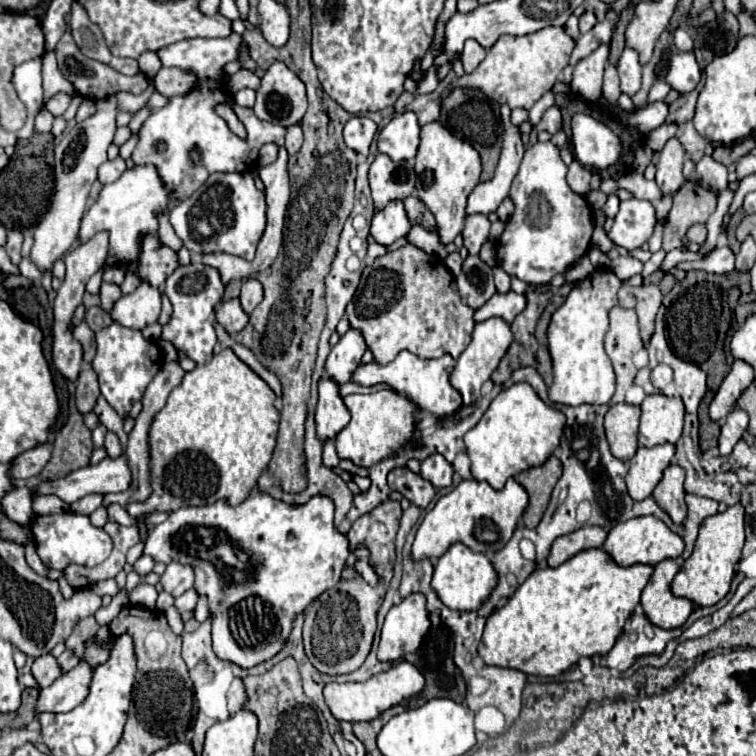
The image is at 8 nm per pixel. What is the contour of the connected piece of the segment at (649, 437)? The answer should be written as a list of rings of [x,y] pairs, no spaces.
[[[662,393],[648,395],[642,403],[638,441],[644,447],[676,443],[682,435],[684,403]]]

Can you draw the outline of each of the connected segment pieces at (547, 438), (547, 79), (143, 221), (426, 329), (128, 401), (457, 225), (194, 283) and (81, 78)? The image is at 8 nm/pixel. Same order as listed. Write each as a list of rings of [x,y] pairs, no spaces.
[[[528,383],[512,385],[490,403],[476,427],[464,435],[466,453],[472,461],[472,477],[500,491],[510,477],[546,463],[560,443],[564,423],[566,417],[558,409],[548,407]]]
[[[544,27],[542,31],[536,31],[536,33],[530,33],[530,35],[502,35],[502,39],[498,39],[494,43],[494,47],[488,49],[486,59],[478,65],[474,75],[464,75],[464,77],[456,79],[448,87],[448,91],[452,87],[474,87],[474,89],[484,91],[490,99],[494,99],[498,103],[508,103],[512,109],[522,107],[522,109],[528,111],[544,93],[548,93],[552,89],[558,75],[568,65],[568,57],[572,53],[572,49],[574,49],[574,41],[566,35],[564,27]]]
[[[136,165],[134,169],[126,169],[118,181],[102,187],[100,197],[88,209],[88,213],[84,215],[84,219],[80,223],[80,237],[82,237],[82,241],[86,241],[96,231],[106,229],[110,233],[110,253],[106,259],[106,265],[114,265],[116,261],[134,263],[138,257],[138,251],[140,251],[140,235],[156,233],[156,229],[158,229],[156,211],[168,209],[168,203],[170,203],[168,193],[162,187],[162,181],[160,181],[158,173],[154,171],[154,167],[150,167],[150,165],[138,167]]]
[[[404,245],[364,269],[360,289],[344,317],[352,329],[362,331],[376,363],[390,363],[404,349],[420,359],[449,354],[457,360],[470,343],[474,311],[460,301],[454,279],[440,257],[428,255],[416,245]]]
[[[112,323],[96,331],[96,343],[98,343],[98,353],[92,361],[92,367],[98,373],[100,393],[120,417],[128,417],[134,401],[142,399],[148,383],[160,371],[164,363],[162,353],[154,341],[144,339],[142,331],[128,329],[118,323]]]
[[[428,123],[420,131],[420,147],[416,153],[416,193],[424,207],[434,215],[436,229],[434,233],[440,237],[442,245],[448,245],[456,239],[456,235],[464,227],[466,219],[466,199],[470,191],[478,185],[480,177],[480,157],[478,151],[454,137],[442,123]]]
[[[194,261],[190,265],[178,267],[168,279],[164,287],[166,297],[172,303],[172,317],[162,327],[162,339],[170,341],[178,351],[182,351],[188,359],[196,365],[204,365],[206,359],[212,359],[212,349],[216,345],[216,331],[214,331],[214,307],[222,301],[224,285],[216,269]]]
[[[66,31],[66,33],[62,35],[62,39],[58,41],[58,45],[56,45],[54,51],[56,51],[56,57],[58,57],[58,69],[60,69],[60,73],[62,73],[62,75],[76,87],[76,91],[78,91],[82,97],[86,97],[86,99],[96,101],[96,99],[104,99],[106,95],[114,95],[114,93],[120,93],[120,91],[128,91],[128,93],[138,95],[138,93],[142,93],[142,91],[146,89],[146,85],[148,85],[148,79],[146,79],[144,73],[126,77],[126,75],[114,71],[112,67],[108,67],[108,65],[104,65],[104,63],[100,63],[100,61],[88,59],[86,55],[82,55],[82,51],[80,51],[78,45],[74,43],[70,31]]]

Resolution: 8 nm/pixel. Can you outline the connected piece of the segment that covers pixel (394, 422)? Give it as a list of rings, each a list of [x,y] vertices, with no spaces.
[[[382,389],[366,395],[348,395],[344,397],[344,405],[348,407],[352,419],[336,435],[336,451],[340,459],[350,459],[356,467],[370,469],[374,463],[380,463],[382,459],[398,455],[398,451],[416,445],[414,433],[418,423],[418,407],[406,395],[400,395],[392,389]]]

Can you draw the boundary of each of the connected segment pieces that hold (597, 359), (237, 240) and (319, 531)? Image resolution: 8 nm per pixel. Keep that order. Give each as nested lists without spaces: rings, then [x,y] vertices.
[[[596,269],[578,281],[564,305],[554,311],[548,327],[548,347],[554,363],[554,383],[548,399],[562,405],[604,405],[614,395],[614,369],[604,351],[604,335],[608,331],[608,311],[616,305],[616,293],[622,281],[610,269]]]
[[[214,173],[186,201],[174,205],[168,217],[176,235],[192,255],[224,251],[250,261],[266,227],[266,203],[264,193],[254,187],[250,173]]]
[[[254,489],[238,507],[232,507],[224,499],[204,507],[182,507],[172,511],[164,523],[154,527],[144,543],[144,553],[154,561],[182,561],[194,569],[194,589],[198,595],[208,599],[212,649],[218,659],[230,661],[242,669],[252,669],[282,651],[292,633],[296,615],[304,613],[318,595],[342,579],[348,555],[354,553],[354,569],[366,583],[372,587],[378,583],[378,575],[370,563],[370,551],[366,551],[366,547],[352,549],[350,539],[334,525],[334,503],[328,495],[314,495],[308,503],[290,505]]]

